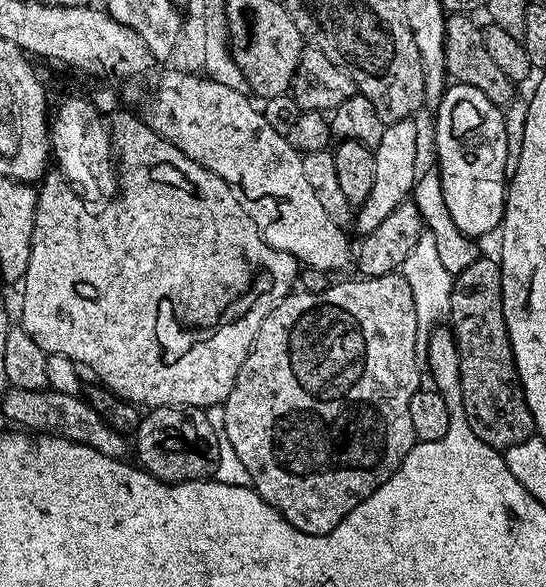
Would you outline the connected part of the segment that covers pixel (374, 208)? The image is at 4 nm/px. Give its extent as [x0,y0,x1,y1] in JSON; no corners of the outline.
[356,119,420,234]

